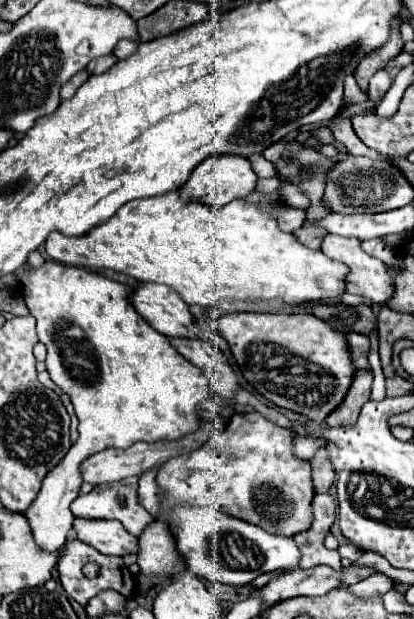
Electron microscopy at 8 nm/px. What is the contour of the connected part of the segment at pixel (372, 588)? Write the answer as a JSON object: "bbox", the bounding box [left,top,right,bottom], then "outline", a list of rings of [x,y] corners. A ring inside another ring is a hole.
{"bbox":[347,574,397,598],"outline":[[[373,574],[367,580],[361,580],[353,586],[347,586],[351,594],[357,594],[361,598],[377,598],[377,596],[385,596],[389,590],[393,590],[397,586],[395,580],[391,580],[385,574]]]}

